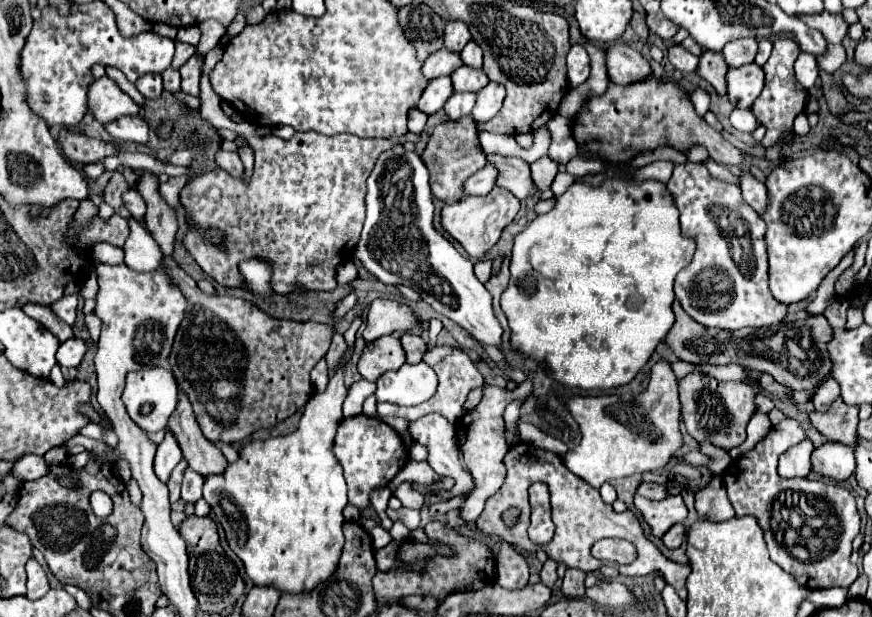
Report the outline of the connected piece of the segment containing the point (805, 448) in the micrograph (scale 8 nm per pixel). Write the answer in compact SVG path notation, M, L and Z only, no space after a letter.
M805 439L799 445L787 449L779 457L779 467L777 467L779 477L785 477L785 479L807 477L807 473L811 471L811 461L809 461L811 451L813 451L813 445L811 445L809 439Z

